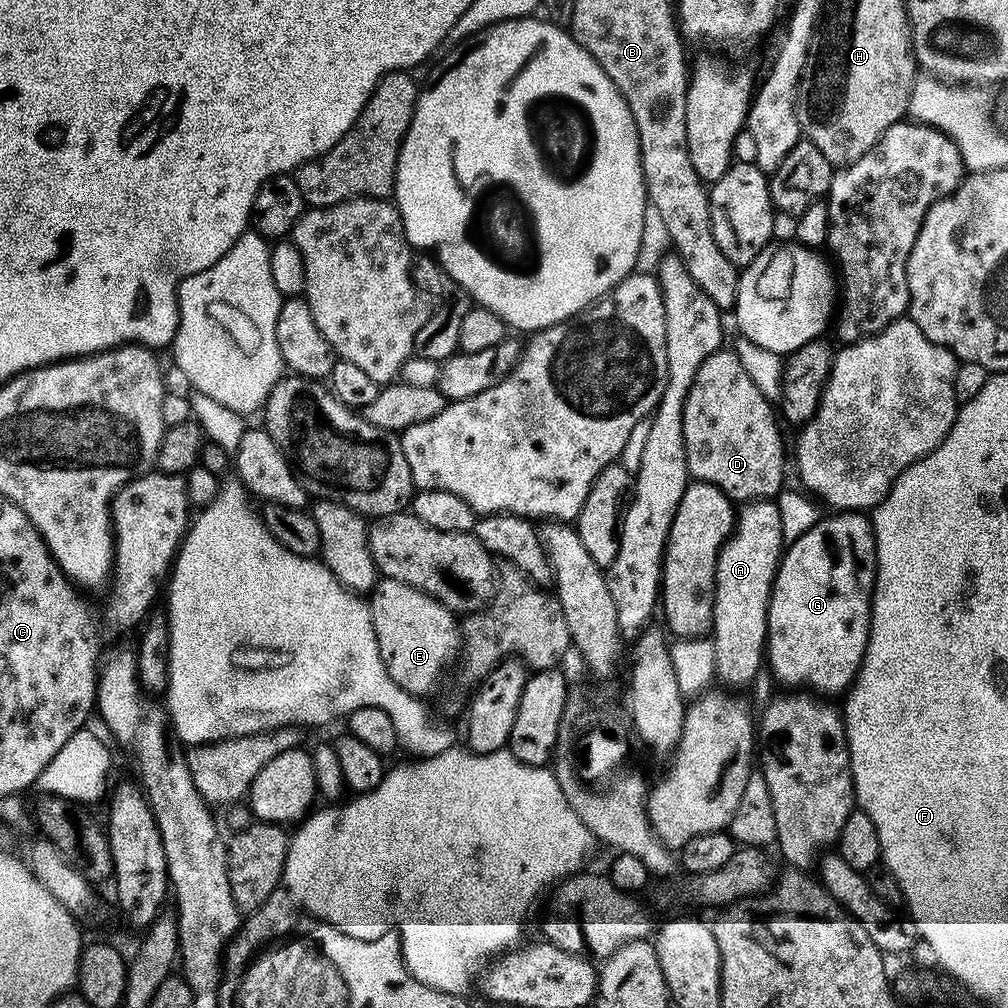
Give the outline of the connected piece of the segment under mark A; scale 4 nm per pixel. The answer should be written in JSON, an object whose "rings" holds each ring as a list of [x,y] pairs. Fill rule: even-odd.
{"rings":[[[754,500],[737,511],[736,527],[720,547],[716,563],[716,589],[712,607],[710,642],[714,646],[717,681],[740,690],[760,672],[766,660],[768,642],[768,603],[772,583],[780,569],[786,541],[782,534],[782,514],[772,500]],[[744,508],[744,509],[743,509]],[[729,684],[729,685],[728,685]]]}

